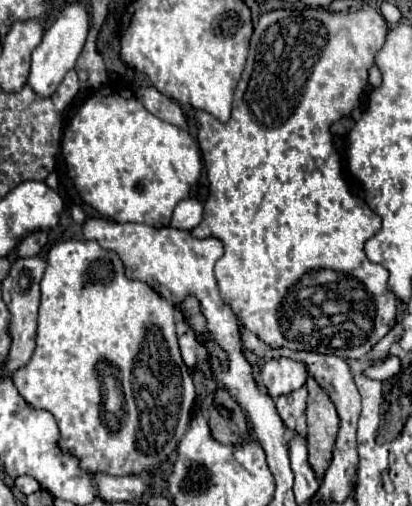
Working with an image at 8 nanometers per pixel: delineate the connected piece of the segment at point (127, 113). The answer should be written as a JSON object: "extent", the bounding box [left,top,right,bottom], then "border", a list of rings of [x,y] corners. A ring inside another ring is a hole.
{"extent":[62,86,202,226],"border":[[[104,86],[88,98],[72,116],[62,138],[62,156],[70,178],[82,200],[114,222],[138,222],[150,226],[168,226],[174,206],[188,198],[190,186],[202,170],[200,148],[192,136],[174,124],[150,114],[142,102],[122,86]]]}

